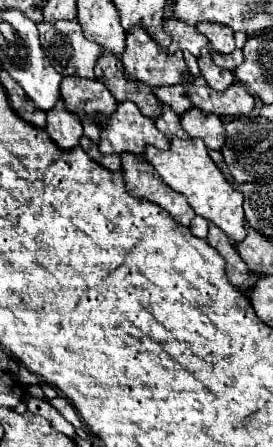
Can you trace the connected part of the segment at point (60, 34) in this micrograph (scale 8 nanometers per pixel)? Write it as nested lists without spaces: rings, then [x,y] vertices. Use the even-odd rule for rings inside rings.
[[[76,20],[38,24],[40,42],[46,58],[62,76],[94,78],[94,66],[102,56],[102,48],[84,38]]]

